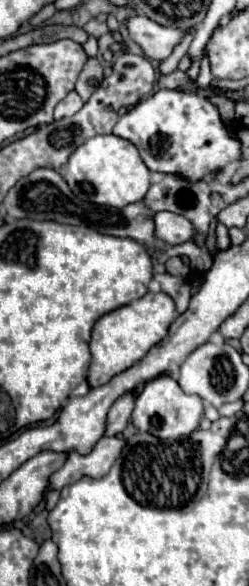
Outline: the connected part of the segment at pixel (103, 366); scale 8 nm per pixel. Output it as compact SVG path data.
M147 292L137 302L131 302L127 306L121 306L113 312L107 312L105 316L101 316L93 326L93 336L89 342L91 354L93 354L93 360L89 366L89 376L87 376L89 386L91 388L103 386L113 376L125 372L135 362L139 362L157 342L161 342L165 338L175 316L177 316L175 302L163 292L159 292L159 294Z

